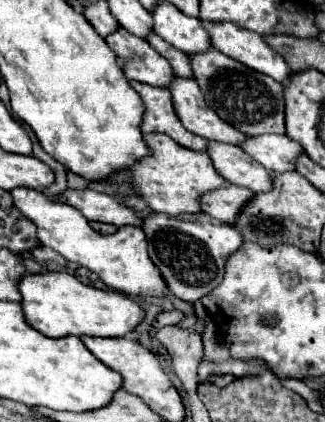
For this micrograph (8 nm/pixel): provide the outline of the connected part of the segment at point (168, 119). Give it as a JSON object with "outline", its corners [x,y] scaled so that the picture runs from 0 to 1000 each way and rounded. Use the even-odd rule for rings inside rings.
{"outline":[[[403,194],[403,204],[428,218],[440,246],[446,246],[446,275],[440,275],[440,299],[434,299],[446,318],[465,318],[465,313],[514,318],[545,341],[557,341],[582,355],[637,360],[637,332],[569,308],[569,299],[545,280],[520,213],[458,209],[458,199],[422,199],[422,194]]]}

